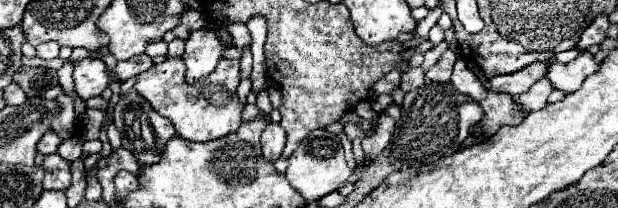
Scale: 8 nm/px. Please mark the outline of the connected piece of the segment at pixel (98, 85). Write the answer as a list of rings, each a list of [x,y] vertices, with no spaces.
[[[79,60],[73,70],[73,80],[75,80],[75,90],[83,100],[91,96],[99,96],[109,86],[105,62],[103,60]]]

